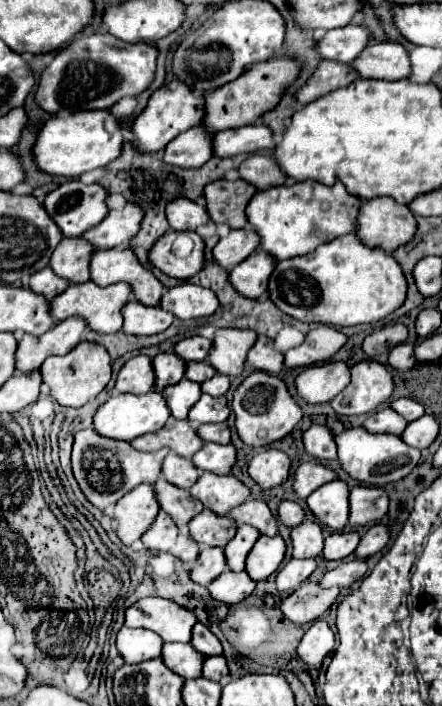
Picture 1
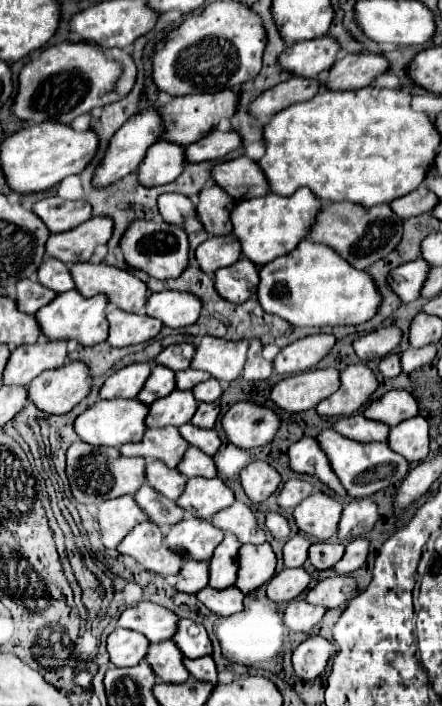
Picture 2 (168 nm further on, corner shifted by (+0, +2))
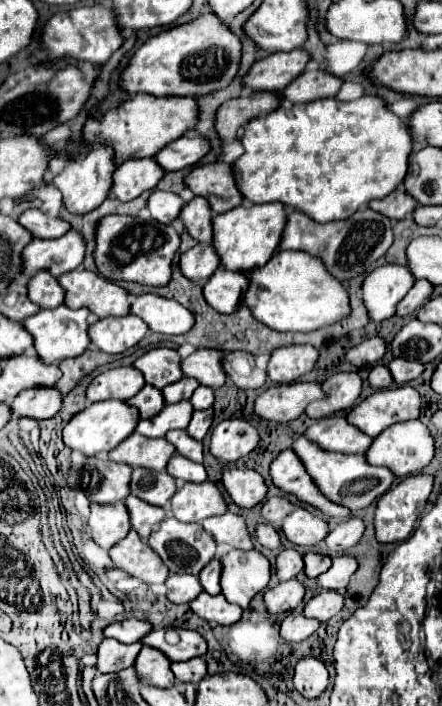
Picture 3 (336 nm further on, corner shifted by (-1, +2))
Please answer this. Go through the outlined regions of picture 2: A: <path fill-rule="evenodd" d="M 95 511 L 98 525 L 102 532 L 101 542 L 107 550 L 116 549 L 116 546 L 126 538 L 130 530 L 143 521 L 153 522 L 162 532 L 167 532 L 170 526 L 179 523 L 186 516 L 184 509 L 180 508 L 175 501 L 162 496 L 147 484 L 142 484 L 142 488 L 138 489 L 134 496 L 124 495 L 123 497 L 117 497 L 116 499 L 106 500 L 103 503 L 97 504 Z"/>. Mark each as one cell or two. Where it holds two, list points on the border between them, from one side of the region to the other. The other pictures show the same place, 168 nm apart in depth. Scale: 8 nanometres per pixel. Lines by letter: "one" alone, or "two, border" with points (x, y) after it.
A: two, border (133, 496), (137, 506), (147, 519)

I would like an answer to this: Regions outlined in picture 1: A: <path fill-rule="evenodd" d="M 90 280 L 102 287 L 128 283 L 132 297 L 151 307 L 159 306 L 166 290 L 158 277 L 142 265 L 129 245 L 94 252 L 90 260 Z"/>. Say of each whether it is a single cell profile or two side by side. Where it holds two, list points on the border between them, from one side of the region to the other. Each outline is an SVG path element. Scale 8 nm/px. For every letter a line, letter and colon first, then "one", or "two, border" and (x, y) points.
A: one

